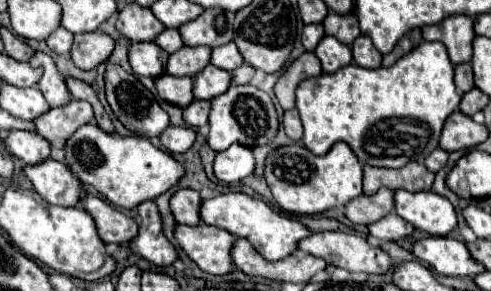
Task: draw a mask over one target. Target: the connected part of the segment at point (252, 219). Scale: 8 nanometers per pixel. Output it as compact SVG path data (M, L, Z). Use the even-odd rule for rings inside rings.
M229 193L229 195L205 199L201 203L201 219L207 225L221 227L235 237L247 239L257 249L257 253L261 253L267 261L279 261L279 259L285 259L287 255L293 255L293 251L297 249L297 243L311 235L311 229L307 229L297 219L279 215L261 199L249 197L245 193Z

